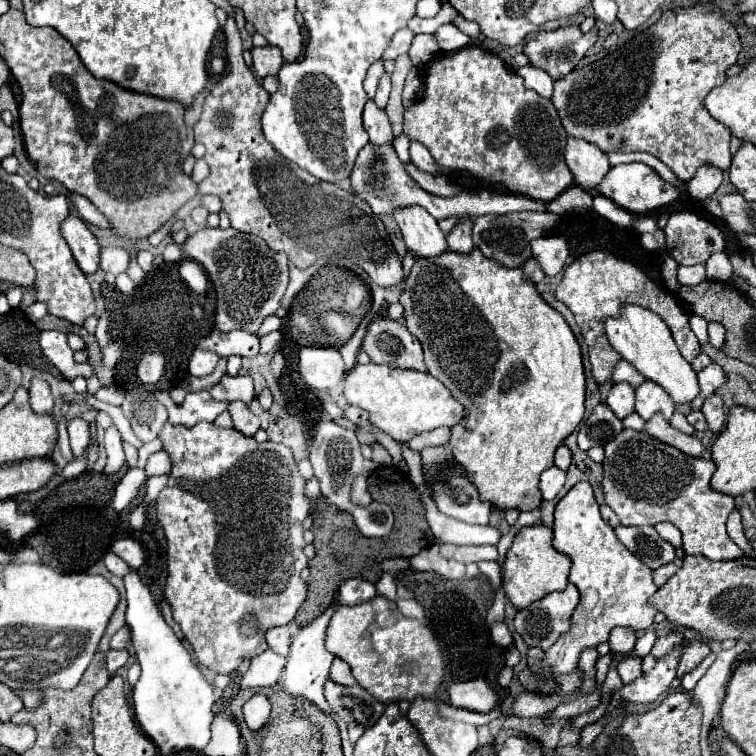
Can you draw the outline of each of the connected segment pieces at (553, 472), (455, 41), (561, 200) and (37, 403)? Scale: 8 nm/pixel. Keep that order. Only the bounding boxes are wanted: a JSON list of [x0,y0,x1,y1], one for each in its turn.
[[539,466,565,500],[433,24,469,52],[545,184,593,214],[29,378,55,414]]

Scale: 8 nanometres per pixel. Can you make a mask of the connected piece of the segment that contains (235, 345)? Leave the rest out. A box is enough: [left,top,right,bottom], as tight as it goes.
[197,330,259,358]

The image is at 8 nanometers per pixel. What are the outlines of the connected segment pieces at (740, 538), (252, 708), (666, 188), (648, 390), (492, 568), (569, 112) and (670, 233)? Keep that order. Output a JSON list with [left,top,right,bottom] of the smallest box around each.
[[727,508,753,554],[243,694,271,730],[597,162,679,214],[635,380,675,420],[477,562,501,590],[553,4,741,182],[667,212,725,264]]

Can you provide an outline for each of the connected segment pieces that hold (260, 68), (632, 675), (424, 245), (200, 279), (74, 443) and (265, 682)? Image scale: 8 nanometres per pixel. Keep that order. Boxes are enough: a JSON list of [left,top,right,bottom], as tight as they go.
[[251,46,283,78],[619,658,641,684],[393,206,449,258],[179,260,207,294],[67,418,89,458],[241,650,287,688]]

